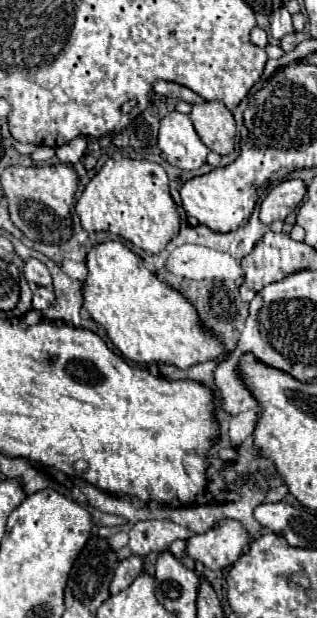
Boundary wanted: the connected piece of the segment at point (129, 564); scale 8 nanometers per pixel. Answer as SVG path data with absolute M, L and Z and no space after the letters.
M130 556L130 558L122 560L114 572L114 580L110 584L110 594L118 594L120 590L128 588L140 572L142 572L142 558L140 556Z

